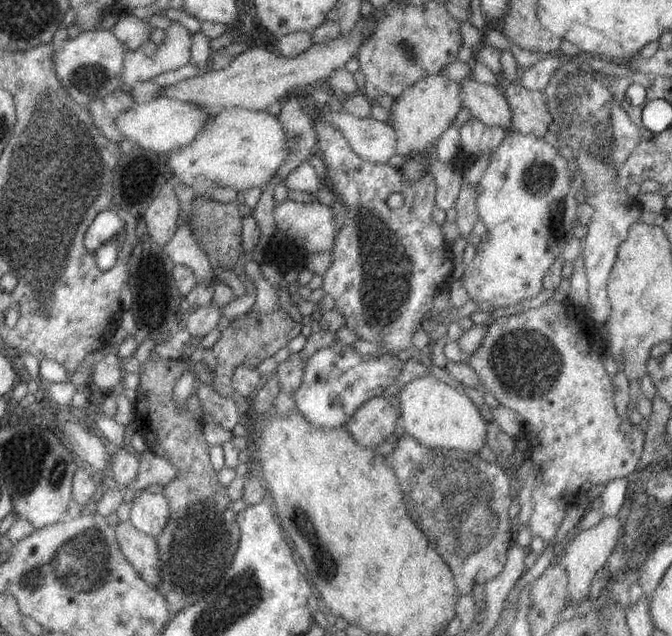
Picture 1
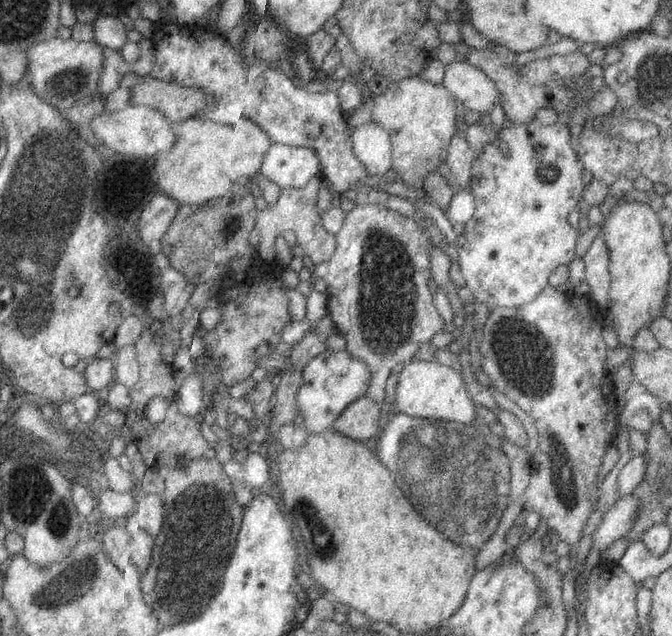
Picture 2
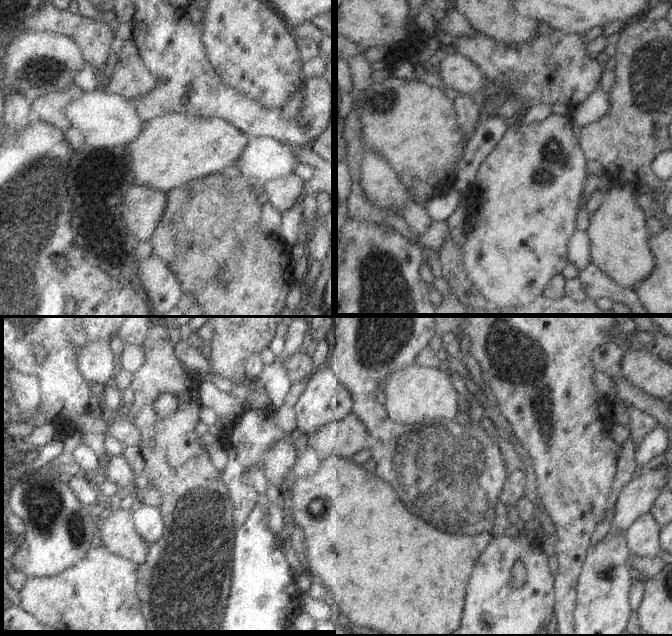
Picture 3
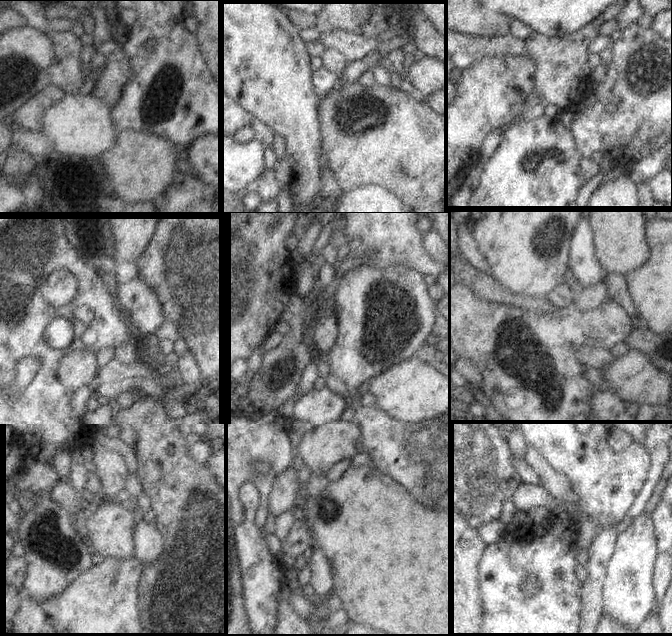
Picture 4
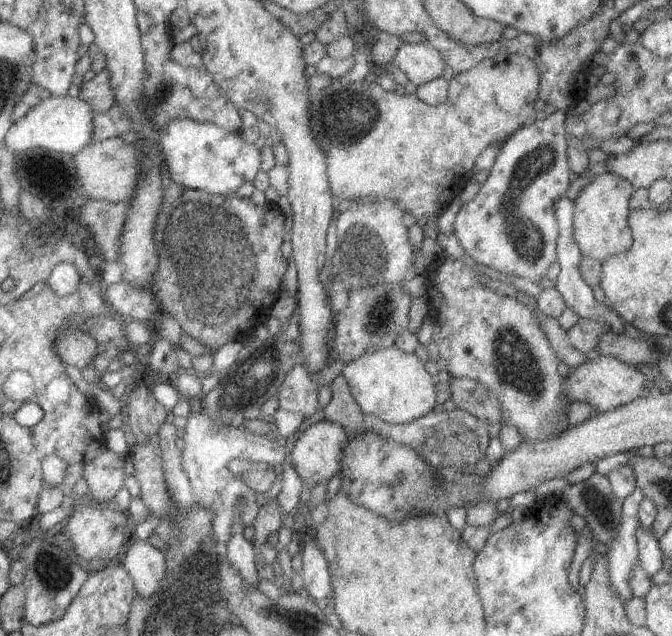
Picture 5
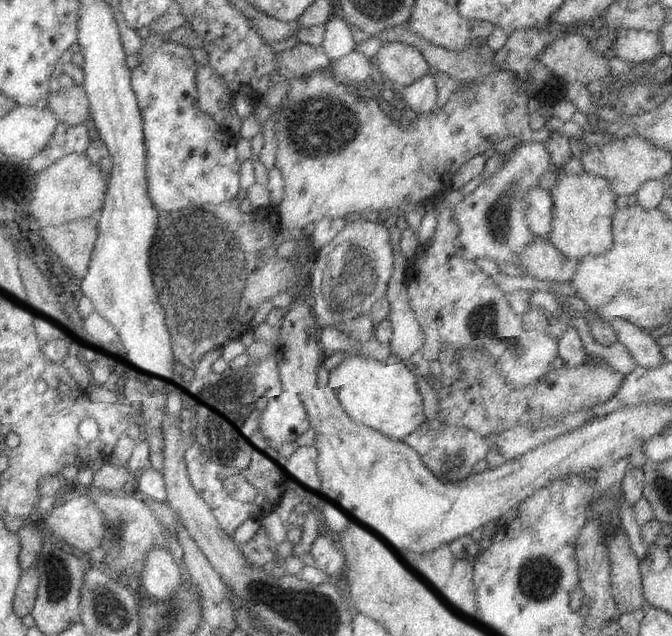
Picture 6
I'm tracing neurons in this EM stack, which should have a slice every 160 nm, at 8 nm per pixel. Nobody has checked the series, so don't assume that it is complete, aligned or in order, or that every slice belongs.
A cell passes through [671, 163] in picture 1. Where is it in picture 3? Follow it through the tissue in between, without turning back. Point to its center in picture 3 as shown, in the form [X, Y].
[658, 74]

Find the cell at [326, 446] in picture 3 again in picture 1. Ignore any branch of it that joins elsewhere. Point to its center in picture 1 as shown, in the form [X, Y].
[377, 418]

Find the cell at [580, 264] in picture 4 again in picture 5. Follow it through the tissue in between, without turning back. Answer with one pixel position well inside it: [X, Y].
[576, 295]

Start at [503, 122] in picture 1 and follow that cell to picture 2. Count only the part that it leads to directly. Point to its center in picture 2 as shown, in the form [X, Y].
[477, 93]

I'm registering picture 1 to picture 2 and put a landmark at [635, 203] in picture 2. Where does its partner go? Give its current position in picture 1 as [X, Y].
[631, 210]

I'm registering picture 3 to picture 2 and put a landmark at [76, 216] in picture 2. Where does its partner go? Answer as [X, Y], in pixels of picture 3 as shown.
[67, 202]

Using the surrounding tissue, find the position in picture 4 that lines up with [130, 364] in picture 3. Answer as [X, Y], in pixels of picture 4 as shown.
[116, 376]

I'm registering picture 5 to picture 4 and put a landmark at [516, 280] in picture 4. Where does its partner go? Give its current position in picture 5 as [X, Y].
[509, 282]

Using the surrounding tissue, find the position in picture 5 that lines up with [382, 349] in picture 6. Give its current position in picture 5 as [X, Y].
[400, 334]

